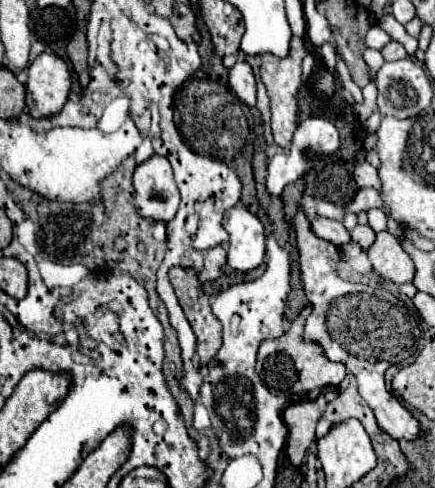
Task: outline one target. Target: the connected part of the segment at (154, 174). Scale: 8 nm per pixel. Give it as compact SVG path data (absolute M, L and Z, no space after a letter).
M151 156L147 162L139 164L133 174L135 186L135 206L139 214L155 222L173 220L181 194L173 180L171 164L165 156Z

